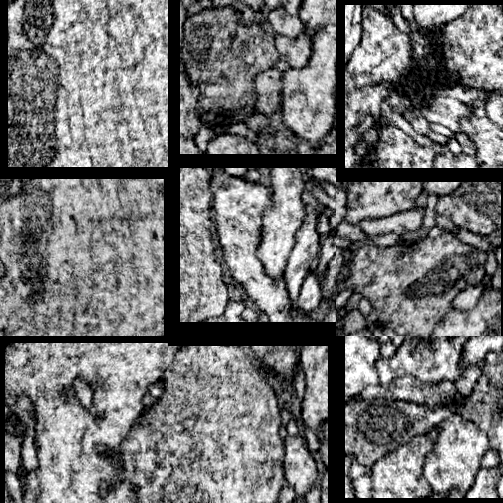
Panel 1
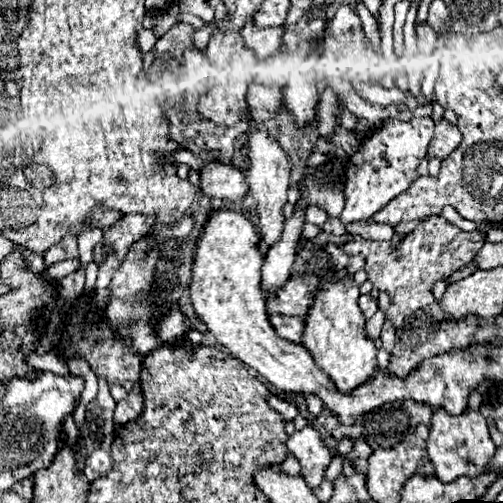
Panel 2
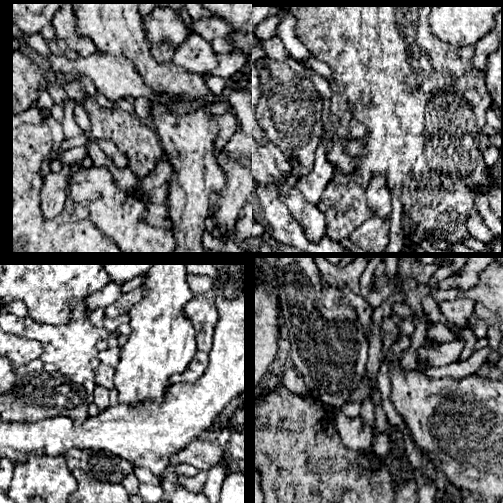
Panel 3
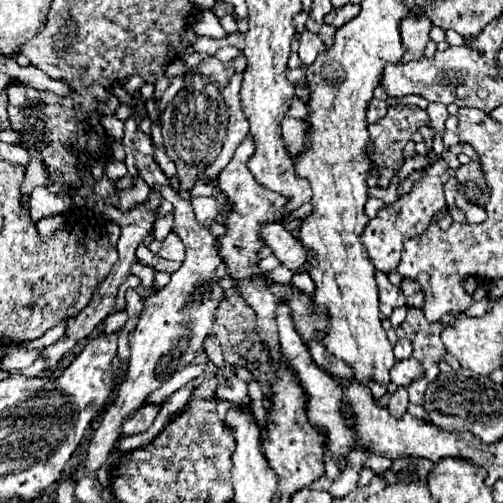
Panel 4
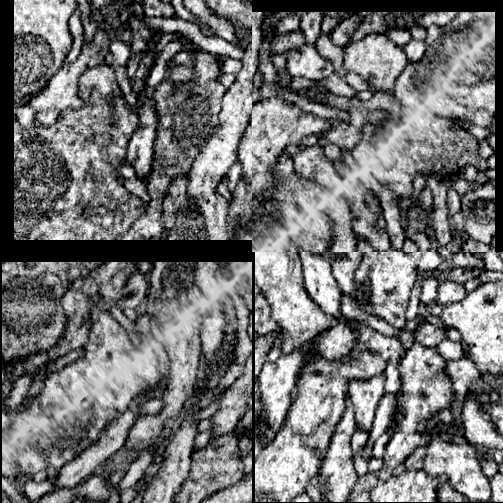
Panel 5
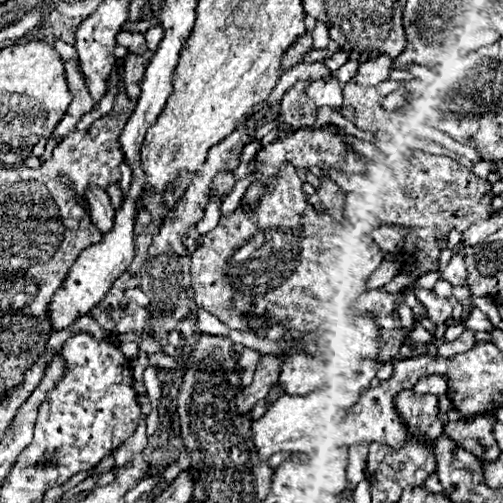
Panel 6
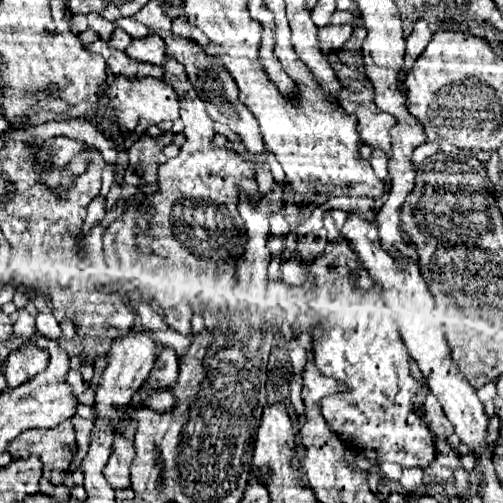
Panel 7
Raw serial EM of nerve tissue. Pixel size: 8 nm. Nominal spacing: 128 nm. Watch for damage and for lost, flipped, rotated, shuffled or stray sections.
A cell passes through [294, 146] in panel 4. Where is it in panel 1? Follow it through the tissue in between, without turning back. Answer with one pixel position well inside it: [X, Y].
[268, 84]

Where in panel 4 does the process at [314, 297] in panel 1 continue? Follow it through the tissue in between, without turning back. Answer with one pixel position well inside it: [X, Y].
[325, 360]

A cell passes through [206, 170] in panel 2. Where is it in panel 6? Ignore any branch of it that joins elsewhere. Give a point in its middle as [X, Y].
[300, 373]

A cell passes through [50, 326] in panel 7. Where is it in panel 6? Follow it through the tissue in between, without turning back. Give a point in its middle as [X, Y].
[420, 336]

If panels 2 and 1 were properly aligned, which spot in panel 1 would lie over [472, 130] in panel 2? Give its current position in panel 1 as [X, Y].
[488, 147]

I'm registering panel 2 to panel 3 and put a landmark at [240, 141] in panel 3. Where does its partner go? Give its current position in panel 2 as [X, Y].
[244, 115]

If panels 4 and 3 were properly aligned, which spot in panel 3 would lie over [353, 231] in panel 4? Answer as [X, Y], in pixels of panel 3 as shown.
[173, 236]

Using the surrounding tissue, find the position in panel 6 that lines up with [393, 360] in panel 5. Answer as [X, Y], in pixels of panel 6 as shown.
[372, 413]

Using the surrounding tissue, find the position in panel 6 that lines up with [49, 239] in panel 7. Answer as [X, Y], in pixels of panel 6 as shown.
[425, 262]

